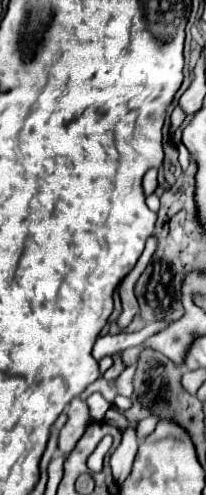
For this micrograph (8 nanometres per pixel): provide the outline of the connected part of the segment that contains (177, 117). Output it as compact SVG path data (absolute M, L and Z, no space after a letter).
M175 106L175 110L173 110L173 114L171 114L171 128L169 128L169 144L173 146L173 132L181 126L181 122L185 120L185 112L181 110L181 106Z

